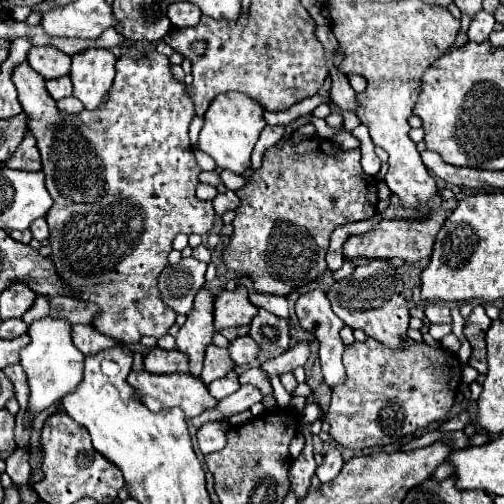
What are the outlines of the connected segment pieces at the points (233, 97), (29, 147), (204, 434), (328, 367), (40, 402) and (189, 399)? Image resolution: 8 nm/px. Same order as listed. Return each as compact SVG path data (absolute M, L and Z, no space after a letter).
M220 93L208 107L204 115L204 127L200 131L200 149L208 153L220 169L230 169L234 173L244 173L250 167L250 153L266 127L264 109L258 101L252 101L246 93Z
M26 131L26 137L18 145L16 153L6 161L6 167L24 169L24 171L40 171L42 169L40 153L38 153L38 147L36 147L36 139L32 137L30 131Z
M216 421L214 423L204 423L196 433L200 451L204 455L208 455L208 453L224 449L228 431L230 431L230 425L226 425L226 423L216 423Z
M314 289L314 291L308 291L304 295L298 297L296 301L296 317L300 321L300 327L310 331L318 343L320 343L320 365L322 365L322 373L324 373L324 381L332 387L332 385L338 385L342 379L344 379L344 365L342 365L342 353L344 353L344 345L342 345L342 339L340 339L340 329L344 327L342 319L332 311L330 307L330 301L326 297L324 291L320 289Z
M42 317L28 327L28 335L32 341L28 347L20 351L20 363L30 383L28 419L34 419L40 411L44 411L60 397L68 395L80 383L82 369L84 369L84 355L74 347L70 339L70 329L72 325L68 321L54 319L54 317Z
M130 371L128 379L126 379L134 389L136 389L136 397L138 401L142 401L150 411L160 411L160 409L172 409L172 407L180 407L186 413L186 419L192 419L200 413L204 413L206 409L212 409L218 401L208 393L206 385L190 375L190 373L170 373L170 375L152 375L148 371Z

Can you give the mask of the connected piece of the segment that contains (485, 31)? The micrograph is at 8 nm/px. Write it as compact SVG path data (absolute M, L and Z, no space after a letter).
M484 9L478 11L472 17L472 23L470 23L470 29L468 29L468 39L470 41L476 41L476 43L486 41L488 35L490 35L490 31L492 31L492 27L494 27L494 23L496 21L494 21L494 15L492 13L486 13Z

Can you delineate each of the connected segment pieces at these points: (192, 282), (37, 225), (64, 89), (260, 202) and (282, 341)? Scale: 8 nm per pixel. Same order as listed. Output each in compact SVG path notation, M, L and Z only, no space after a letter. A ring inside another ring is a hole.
M194 257L182 259L174 267L168 265L158 277L158 289L162 301L168 303L168 307L172 307L176 313L186 315L192 309L198 289L204 287L206 283L204 273L206 273L206 263Z
M40 217L40 219L32 221L32 225L30 225L30 231L32 231L34 239L38 239L38 241L44 241L44 239L48 239L48 223L46 223L46 219L44 219L44 217Z
M64 75L64 77L58 77L58 79L46 81L46 89L48 89L50 97L54 101L58 101L58 99L64 99L64 97L72 95L72 81L70 81L68 75Z
M318 135L296 145L292 139L284 145L272 145L264 151L262 167L252 173L240 191L236 191L240 197L240 207L236 209L236 217L232 221L234 235L224 251L228 269L250 277L258 293L276 293L286 297L290 291L314 281L328 269L324 255L328 251L328 237L336 225L368 219L376 213L376 185L376 177L364 173L360 165L360 149L344 151Z
M260 309L258 315L254 317L254 321L250 325L250 335L264 351L288 349L288 345L290 345L288 319L276 317L266 309Z

